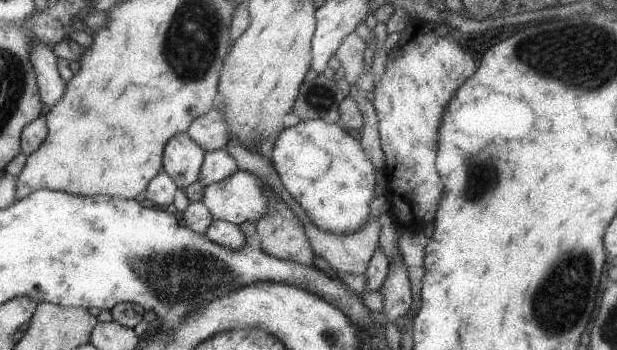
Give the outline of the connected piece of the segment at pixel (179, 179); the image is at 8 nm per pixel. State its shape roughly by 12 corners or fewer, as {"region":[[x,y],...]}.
{"region":[[187,133],[165,145],[161,172],[179,189],[199,180],[205,153]]}

